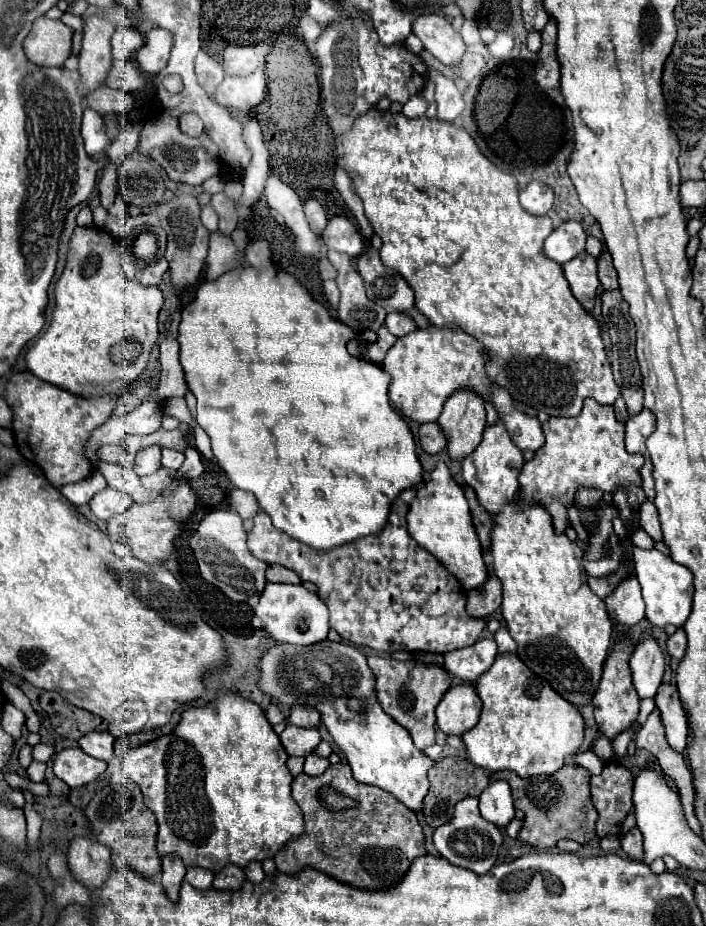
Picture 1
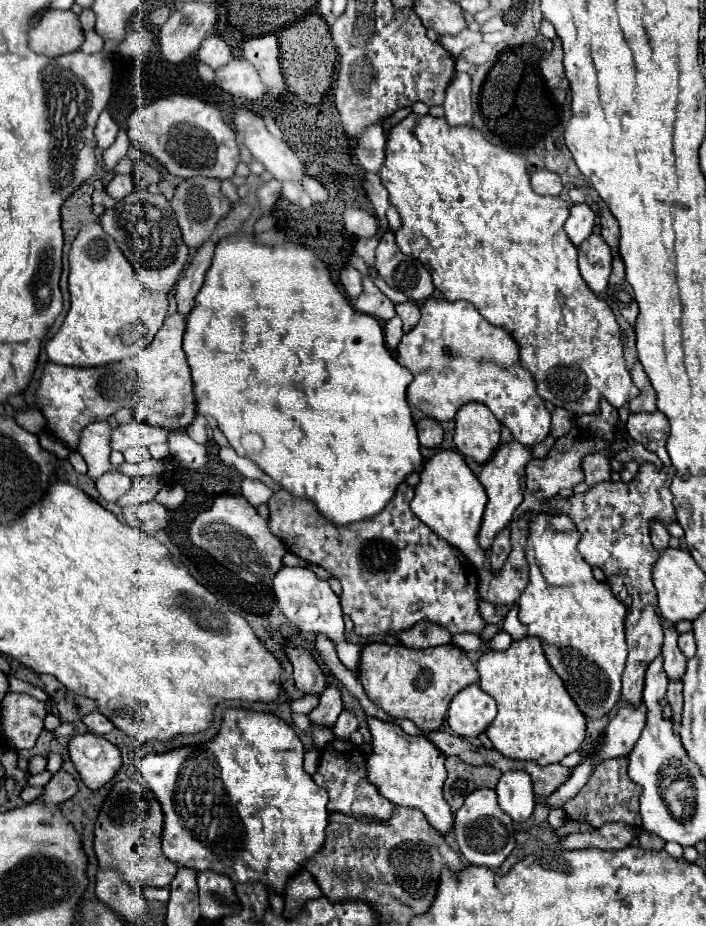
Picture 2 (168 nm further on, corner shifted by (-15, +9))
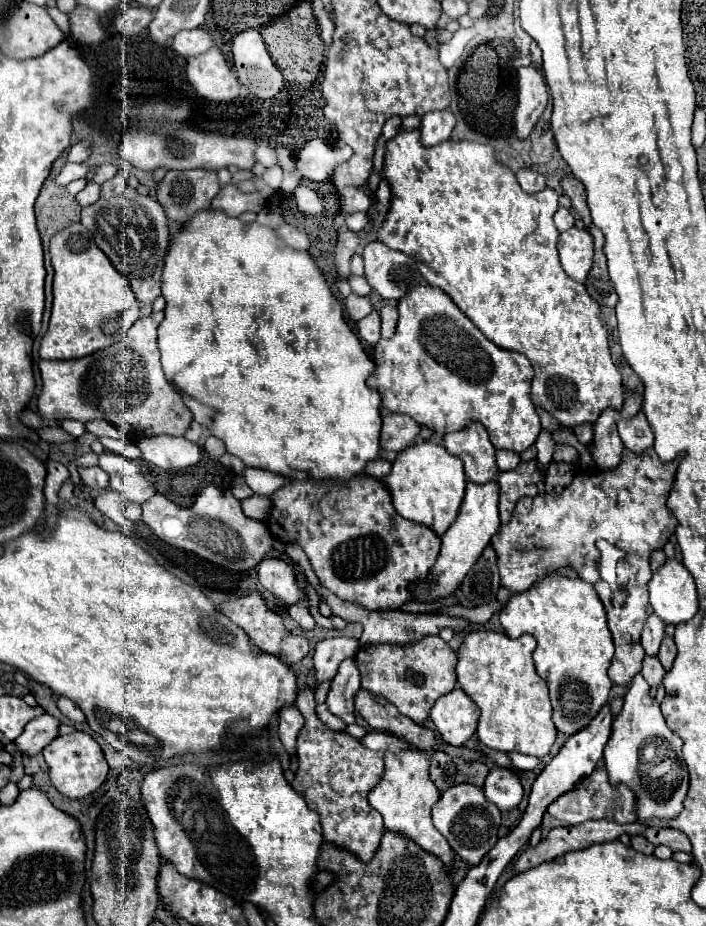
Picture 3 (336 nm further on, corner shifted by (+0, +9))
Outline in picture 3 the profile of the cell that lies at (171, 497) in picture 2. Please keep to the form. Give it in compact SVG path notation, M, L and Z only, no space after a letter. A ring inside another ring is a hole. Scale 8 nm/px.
M209 485L191 508L177 508L167 496L155 494L143 502L143 522L167 544L189 550L217 566L233 572L249 572L273 550L273 538L267 526L241 512L241 502L229 490ZM195 542L195 544L193 544Z

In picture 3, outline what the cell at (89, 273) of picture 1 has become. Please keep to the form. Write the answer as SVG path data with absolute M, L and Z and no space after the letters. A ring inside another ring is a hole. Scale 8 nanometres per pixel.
M73 224L51 238L49 250L55 268L53 312L39 356L43 360L73 360L121 342L125 330L141 318L139 302L127 280L97 248L93 234L83 224Z

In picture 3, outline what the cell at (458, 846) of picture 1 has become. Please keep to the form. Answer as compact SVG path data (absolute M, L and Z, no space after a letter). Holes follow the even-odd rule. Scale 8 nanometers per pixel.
M457 784L445 790L439 802L433 806L433 824L447 838L457 856L461 856L469 866L479 866L485 854L497 842L501 812L497 810L497 806L487 802L487 798L483 796L483 788L477 788L473 784Z

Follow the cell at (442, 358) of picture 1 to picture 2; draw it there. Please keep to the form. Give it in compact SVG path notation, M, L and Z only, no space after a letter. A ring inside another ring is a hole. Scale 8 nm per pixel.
M430 296L420 304L420 312L420 322L408 334L404 334L400 346L396 348L396 360L414 376L412 384L408 386L408 402L440 422L452 422L460 406L468 402L480 402L492 410L498 422L504 424L512 432L514 440L522 446L532 448L534 444L542 442L550 432L550 412L546 410L544 400L536 394L536 382L532 374L520 364L520 348L510 334L486 322L480 312L464 300L454 304L446 298Z

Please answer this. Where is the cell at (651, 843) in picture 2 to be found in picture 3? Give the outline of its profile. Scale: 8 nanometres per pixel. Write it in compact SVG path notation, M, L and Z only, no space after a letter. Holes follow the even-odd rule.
M631 836L631 846L633 846L637 852L641 852L641 854L653 854L653 850L655 850L655 846L649 844L643 836Z

